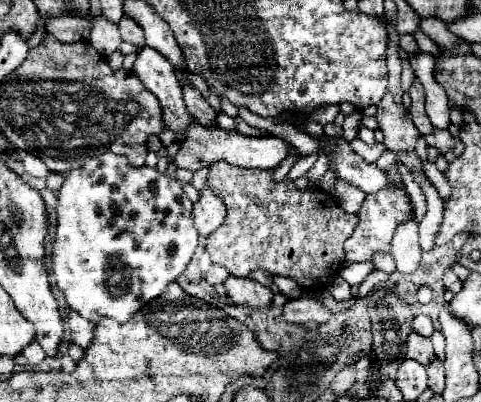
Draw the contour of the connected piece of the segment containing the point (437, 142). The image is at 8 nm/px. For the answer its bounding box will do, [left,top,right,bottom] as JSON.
[423,129,455,153]

